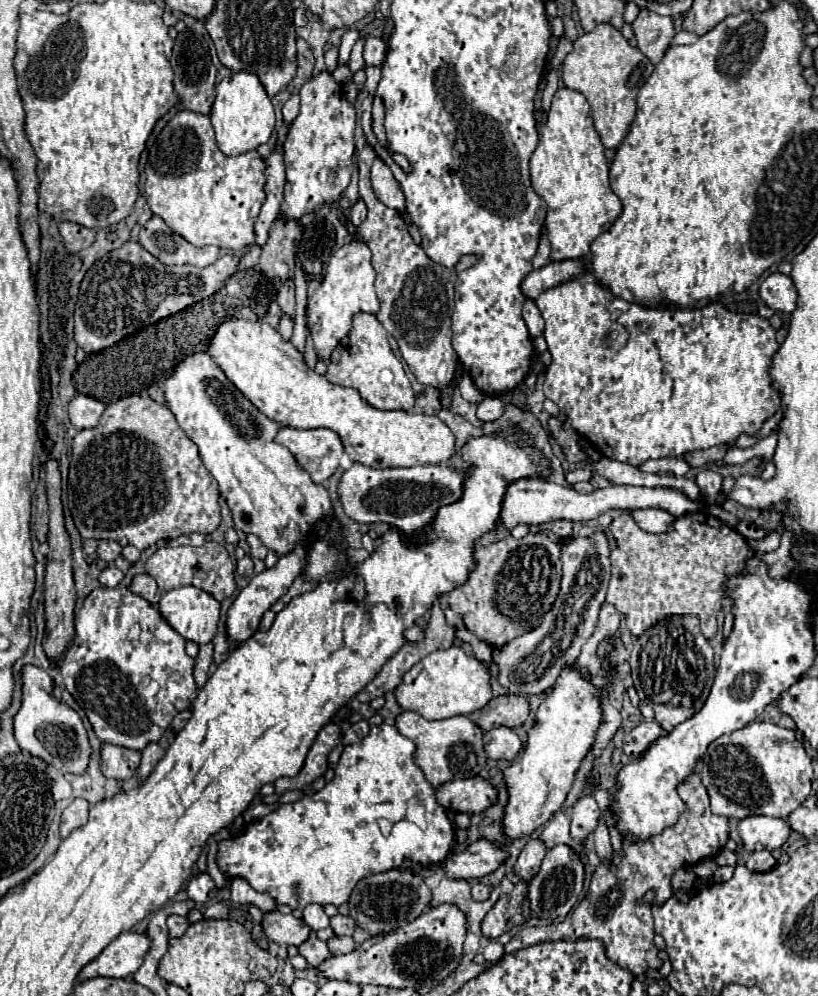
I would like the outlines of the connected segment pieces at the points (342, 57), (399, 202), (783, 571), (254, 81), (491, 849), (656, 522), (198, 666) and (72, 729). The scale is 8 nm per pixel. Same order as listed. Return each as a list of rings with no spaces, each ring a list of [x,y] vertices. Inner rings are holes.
[[[355,29],[345,31],[343,41],[341,41],[341,47],[339,47],[339,65],[347,65],[349,63],[349,53],[351,53],[351,47],[353,47],[353,43],[357,39],[359,39],[359,33]]]
[[[379,157],[371,165],[371,185],[373,185],[373,191],[375,191],[375,195],[381,203],[385,203],[387,207],[397,209],[399,213],[405,211],[403,189],[399,187],[391,169]]]
[[[785,531],[785,533],[781,535],[781,545],[779,545],[775,551],[765,553],[765,555],[761,557],[763,563],[767,563],[767,569],[769,569],[771,579],[781,579],[783,575],[789,575],[789,573],[795,569],[797,561],[793,561],[793,559],[789,557],[791,545],[793,545],[793,535],[791,535],[789,531]]]
[[[233,73],[215,87],[217,97],[211,109],[211,123],[217,135],[217,145],[225,155],[241,155],[267,143],[275,127],[275,111],[271,99],[265,93],[263,83],[253,73]]]
[[[479,839],[465,851],[451,853],[443,863],[443,871],[447,879],[479,879],[495,871],[505,859],[507,853],[499,845],[487,839]]]
[[[637,509],[631,515],[637,525],[647,533],[663,533],[675,521],[675,517],[663,509]]]
[[[213,643],[201,645],[199,655],[197,655],[197,659],[195,659],[195,673],[193,673],[199,687],[203,687],[205,681],[207,681],[207,673],[209,673],[211,661],[213,661]]]
[[[35,665],[23,667],[23,703],[19,713],[15,715],[15,739],[21,751],[27,751],[47,765],[53,765],[59,771],[83,775],[87,771],[91,759],[91,745],[87,729],[77,715],[65,701],[57,699],[53,693],[55,685],[49,673]]]

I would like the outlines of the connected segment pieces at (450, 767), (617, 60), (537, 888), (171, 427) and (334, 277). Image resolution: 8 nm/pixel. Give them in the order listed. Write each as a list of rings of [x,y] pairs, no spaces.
[[[403,711],[395,719],[395,727],[415,743],[415,765],[433,787],[455,779],[477,777],[485,769],[487,755],[483,751],[483,731],[469,717],[459,715],[441,721],[427,721],[415,711]]]
[[[599,23],[593,31],[577,37],[577,41],[573,41],[573,51],[563,61],[561,79],[569,89],[575,89],[587,97],[595,129],[607,149],[619,147],[635,117],[635,99],[643,85],[643,61],[647,79],[653,73],[653,63],[643,57],[637,47],[631,47],[621,31],[611,27],[611,23]]]
[[[555,845],[547,851],[539,873],[529,881],[529,907],[539,919],[559,921],[563,919],[573,905],[577,903],[577,897],[583,889],[583,863],[581,859],[567,847],[567,845]]]
[[[147,393],[107,405],[95,429],[75,435],[69,467],[69,509],[81,537],[113,539],[121,547],[135,545],[141,551],[159,539],[175,539],[193,531],[209,535],[221,521],[219,487],[199,459],[197,445],[183,433],[173,413],[165,405],[155,403]]]
[[[351,241],[337,249],[327,265],[325,279],[321,287],[313,293],[307,305],[307,327],[313,335],[317,357],[329,363],[331,351],[351,329],[351,319],[355,313],[377,313],[379,299],[375,295],[375,269],[371,265],[371,251],[363,241]]]

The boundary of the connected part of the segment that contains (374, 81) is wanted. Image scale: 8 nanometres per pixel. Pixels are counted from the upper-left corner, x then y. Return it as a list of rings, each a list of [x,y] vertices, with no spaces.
[[[365,67],[365,73],[367,73],[367,91],[369,91],[369,95],[375,95],[379,79],[381,79],[381,69],[379,67]]]

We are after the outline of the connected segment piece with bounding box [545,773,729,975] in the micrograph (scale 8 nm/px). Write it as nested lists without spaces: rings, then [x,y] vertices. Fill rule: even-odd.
[[[691,773],[679,785],[677,791],[679,797],[687,803],[687,811],[679,817],[679,821],[673,827],[665,829],[661,835],[651,837],[647,841],[633,843],[631,839],[623,839],[625,857],[613,853],[613,867],[609,867],[609,863],[601,863],[597,867],[589,885],[589,893],[579,903],[579,907],[573,909],[573,915],[569,915],[559,925],[545,929],[551,941],[557,939],[575,941],[583,937],[599,939],[605,947],[605,955],[619,967],[629,969],[633,975],[641,975],[647,969],[661,967],[661,961],[657,957],[657,947],[653,945],[655,929],[653,929],[651,907],[639,905],[639,897],[643,897],[645,891],[655,889],[657,893],[655,901],[657,903],[667,901],[673,895],[671,889],[673,871],[683,865],[697,863],[705,857],[715,857],[729,839],[727,817],[711,813],[709,795],[697,773]]]

